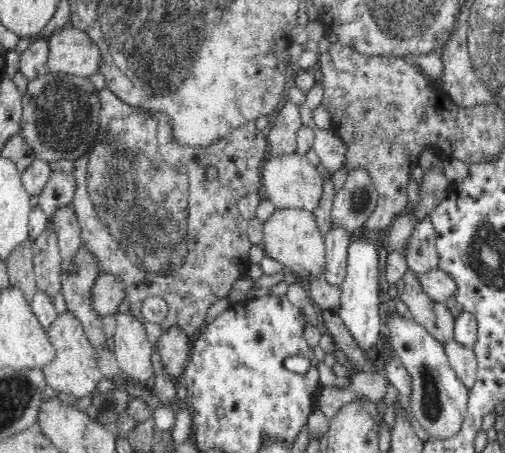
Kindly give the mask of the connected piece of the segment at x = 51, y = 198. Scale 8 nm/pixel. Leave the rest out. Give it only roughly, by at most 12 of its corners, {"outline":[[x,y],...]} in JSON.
{"outline":[[51,171],[38,195],[48,218],[59,205],[72,205],[76,183],[73,173]]}

